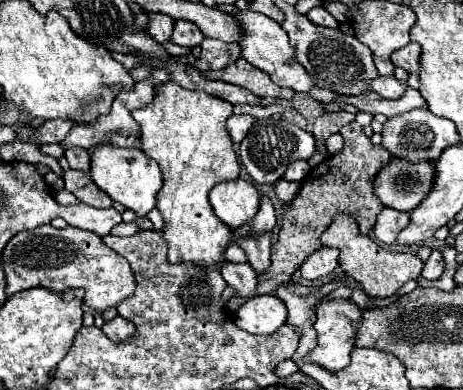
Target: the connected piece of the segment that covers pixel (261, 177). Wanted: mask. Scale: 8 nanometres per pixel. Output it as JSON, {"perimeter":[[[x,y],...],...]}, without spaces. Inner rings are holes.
{"perimeter":[[[266,118],[266,120],[258,120],[250,128],[248,136],[240,144],[238,154],[240,154],[242,166],[246,168],[248,176],[256,184],[274,184],[284,176],[288,164],[296,160],[308,160],[314,154],[314,150],[316,150],[316,142],[308,132],[304,132],[292,122],[284,122],[282,118],[276,118],[276,120]]]}

